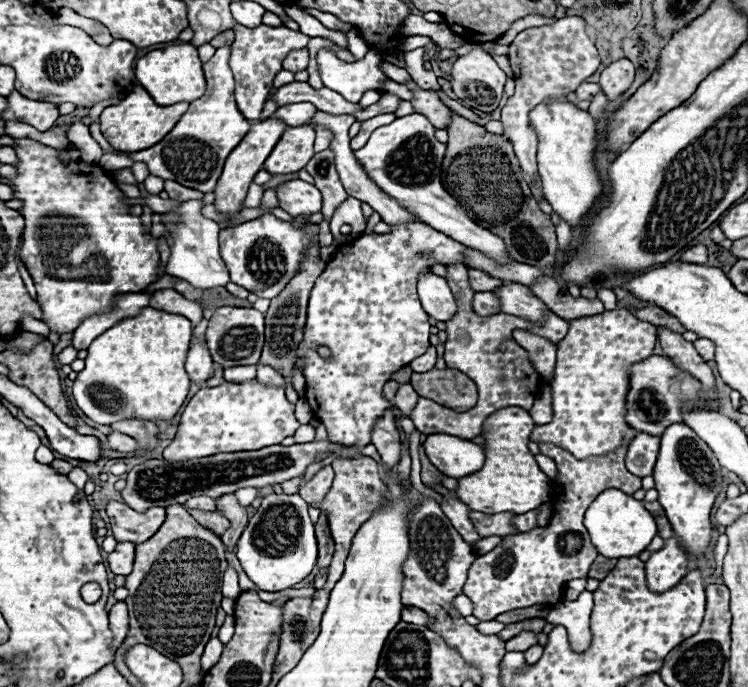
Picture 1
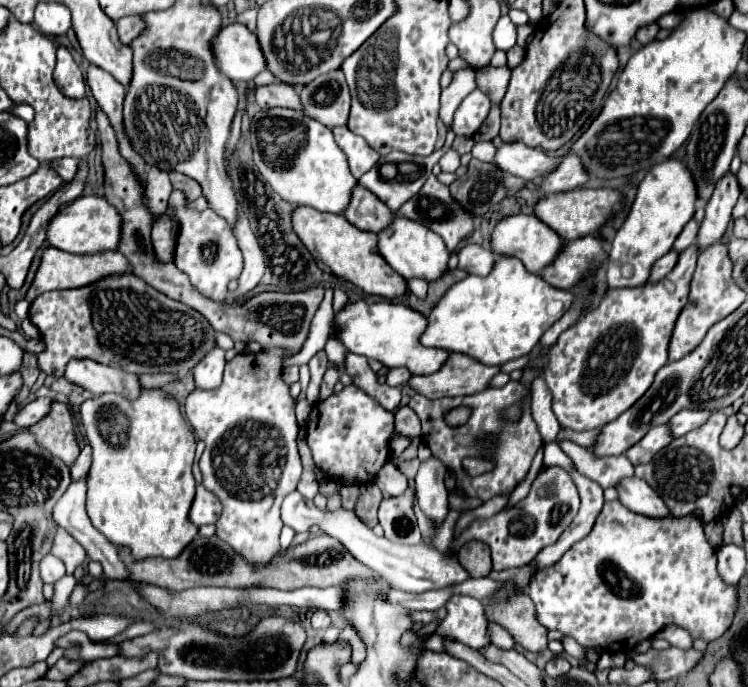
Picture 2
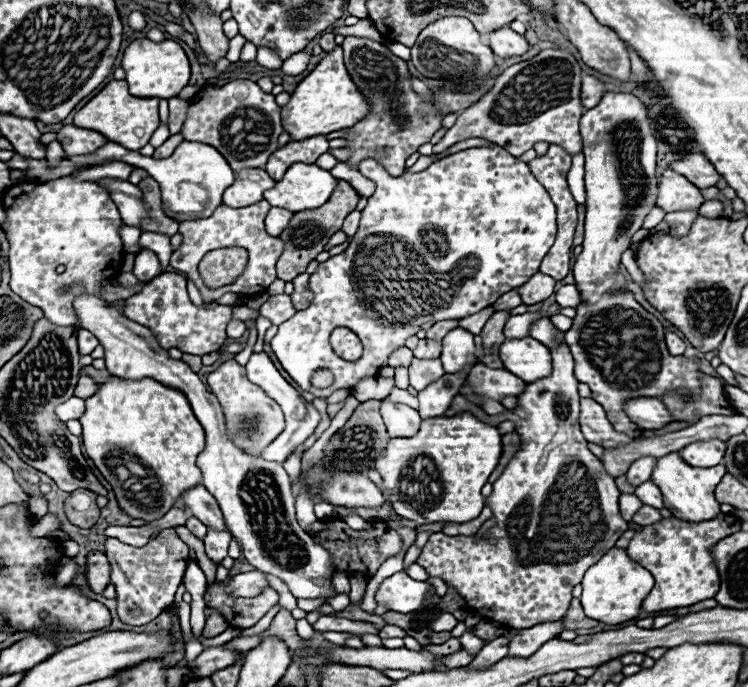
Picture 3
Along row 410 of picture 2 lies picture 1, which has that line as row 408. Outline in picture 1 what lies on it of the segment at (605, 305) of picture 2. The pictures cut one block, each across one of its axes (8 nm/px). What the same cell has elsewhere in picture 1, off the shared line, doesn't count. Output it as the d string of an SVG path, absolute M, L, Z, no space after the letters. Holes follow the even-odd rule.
M626 308L570 320L568 334L558 342L556 370L550 384L554 420L536 426L530 434L532 442L552 442L576 458L608 454L616 446L628 444L636 436L636 430L624 420L628 370L634 362L652 356L654 342L656 326L638 320Z

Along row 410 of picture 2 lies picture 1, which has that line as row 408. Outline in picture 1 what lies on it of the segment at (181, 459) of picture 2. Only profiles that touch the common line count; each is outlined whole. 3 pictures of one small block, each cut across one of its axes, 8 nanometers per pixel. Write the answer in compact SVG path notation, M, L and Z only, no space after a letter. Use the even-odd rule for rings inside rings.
M144 308L140 316L122 320L114 328L106 330L92 346L88 348L88 358L86 358L86 368L78 374L74 380L74 398L78 408L96 424L110 426L114 422L134 418L134 420L172 420L178 410L182 408L188 388L190 388L190 378L184 370L186 354L188 354L188 344L192 338L192 324L188 318L178 316L178 314L166 314L162 310L154 308Z

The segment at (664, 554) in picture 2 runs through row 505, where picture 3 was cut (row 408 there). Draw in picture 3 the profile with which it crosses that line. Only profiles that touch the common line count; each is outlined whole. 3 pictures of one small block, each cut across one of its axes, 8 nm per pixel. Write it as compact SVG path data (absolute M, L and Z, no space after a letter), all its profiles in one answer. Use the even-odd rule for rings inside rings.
M606 92L604 98L598 102L598 106L582 114L580 132L584 138L584 180L588 198L585 203L584 244L582 244L584 250L576 258L574 278L582 294L582 304L576 306L578 314L574 318L572 328L564 336L576 360L574 376L592 388L592 398L604 406L616 430L624 434L632 434L632 438L638 438L642 436L642 428L630 422L630 418L624 414L624 408L622 408L624 398L660 396L664 394L664 390L678 390L678 388L690 390L684 394L696 394L696 386L700 386L698 376L702 372L692 360L670 356L666 342L664 342L664 326L660 324L656 316L652 316L648 310L644 310L634 300L634 296L626 290L624 276L618 272L622 254L630 248L632 236L642 228L644 218L656 206L656 198L658 198L658 184L654 184L656 180L656 140L650 130L648 110L632 94Z

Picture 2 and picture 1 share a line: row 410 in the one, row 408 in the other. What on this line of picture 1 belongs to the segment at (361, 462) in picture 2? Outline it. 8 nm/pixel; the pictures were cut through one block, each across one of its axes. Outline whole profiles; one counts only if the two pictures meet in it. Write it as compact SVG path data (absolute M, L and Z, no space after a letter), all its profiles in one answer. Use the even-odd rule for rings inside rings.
M406 222L390 226L388 234L362 234L352 244L340 246L332 260L326 264L326 270L318 276L312 288L304 338L296 354L304 360L306 400L314 416L326 426L330 442L360 448L370 444L370 436L378 418L382 418L392 406L392 402L382 394L384 384L390 382L400 368L408 366L414 358L424 354L430 346L430 324L428 318L422 318L416 282L422 274L430 272L434 264L464 264L470 268L464 260L464 252L464 244L432 230L424 222ZM318 346L328 346L332 350L332 362L318 356Z

